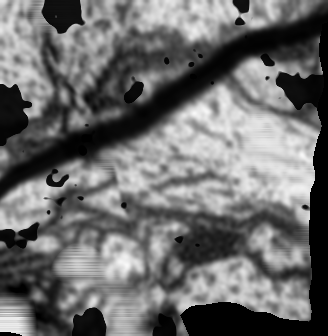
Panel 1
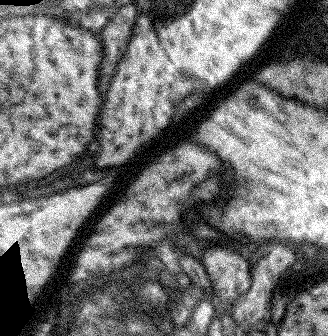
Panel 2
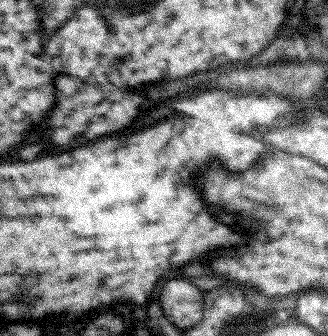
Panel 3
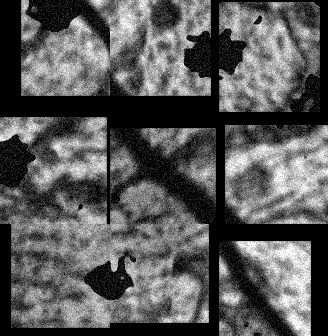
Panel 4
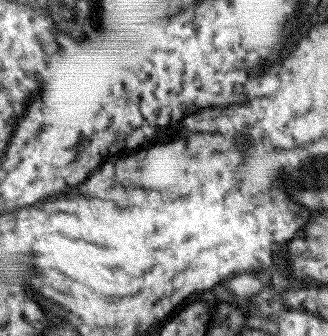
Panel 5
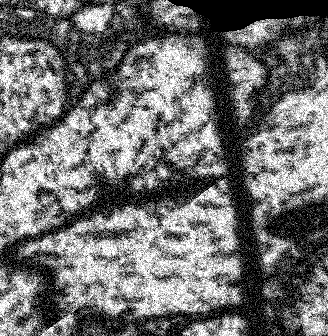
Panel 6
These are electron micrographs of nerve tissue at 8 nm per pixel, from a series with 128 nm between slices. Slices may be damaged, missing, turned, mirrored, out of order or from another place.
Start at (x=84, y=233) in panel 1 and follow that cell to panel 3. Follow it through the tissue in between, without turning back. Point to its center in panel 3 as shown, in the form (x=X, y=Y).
(x=167, y=331)

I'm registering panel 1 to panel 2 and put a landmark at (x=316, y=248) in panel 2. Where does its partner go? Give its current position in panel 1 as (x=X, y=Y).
(x=214, y=227)

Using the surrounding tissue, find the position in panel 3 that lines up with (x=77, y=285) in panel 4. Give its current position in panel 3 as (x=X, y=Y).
(x=82, y=265)

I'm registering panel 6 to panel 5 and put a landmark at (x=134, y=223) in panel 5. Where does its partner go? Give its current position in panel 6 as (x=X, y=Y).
(x=134, y=237)

